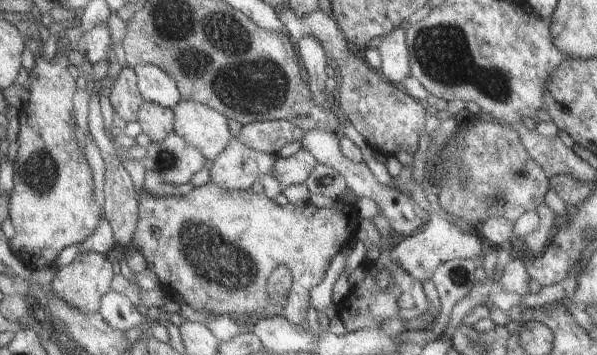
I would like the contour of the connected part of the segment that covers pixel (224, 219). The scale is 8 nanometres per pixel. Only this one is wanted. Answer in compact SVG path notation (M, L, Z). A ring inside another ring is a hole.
M211 181L184 196L156 196L143 189L139 197L141 223L135 231L133 246L147 258L148 268L156 271L164 289L182 294L197 311L228 316L241 323L251 323L251 315L257 313L261 319L283 316L300 324L310 307L311 289L321 283L331 260L350 242L349 217L343 210L343 203L337 200L324 208L310 201L300 206L291 203L281 206L265 194L228 190ZM283 264L290 265L293 270L294 286L285 303L274 304L270 302L269 278Z

